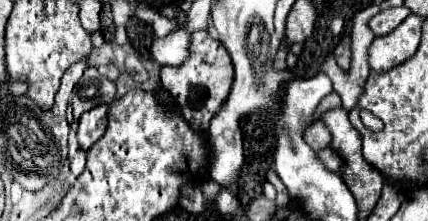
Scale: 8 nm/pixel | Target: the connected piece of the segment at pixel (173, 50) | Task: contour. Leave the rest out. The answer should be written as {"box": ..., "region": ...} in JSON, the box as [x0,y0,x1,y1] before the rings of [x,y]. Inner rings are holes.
{"box":[152,23,190,65],"region":[[[180,23],[180,27],[174,33],[152,41],[152,57],[160,65],[180,65],[188,57],[188,45],[190,31],[186,31],[186,25]]]}

